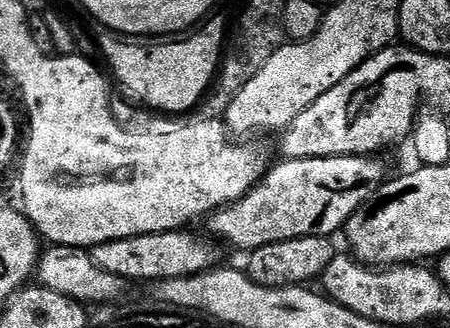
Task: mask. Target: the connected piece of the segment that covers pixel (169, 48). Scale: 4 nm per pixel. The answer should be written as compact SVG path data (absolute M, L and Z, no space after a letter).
M210 19L200 22L190 33L177 33L162 38L165 39L163 41L154 35L132 39L110 27L100 26L99 51L107 58L112 73L129 94L136 95L147 107L179 115L190 107L198 108L202 104L212 90L221 67L229 27Z

